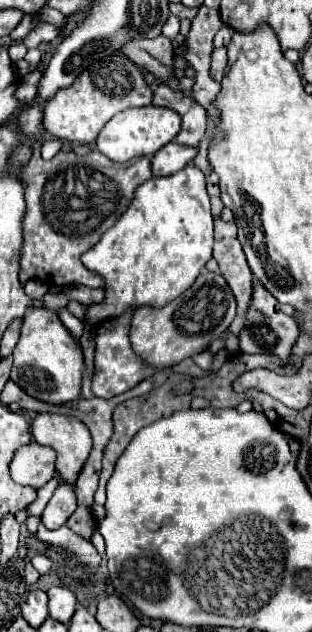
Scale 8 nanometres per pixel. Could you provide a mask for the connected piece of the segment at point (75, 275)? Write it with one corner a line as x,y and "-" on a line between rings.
39,143
33,145
33,155
21,175
25,187
25,217
23,217
23,247
21,247
21,283
29,279
43,279
49,285
87,285
105,287
105,279
89,271
81,263
81,255
89,251
97,239
115,225
115,221
127,211
133,199
133,191
149,181
151,161
147,157
135,157
127,165
111,163
99,151
85,157
59,151
51,161
43,161

